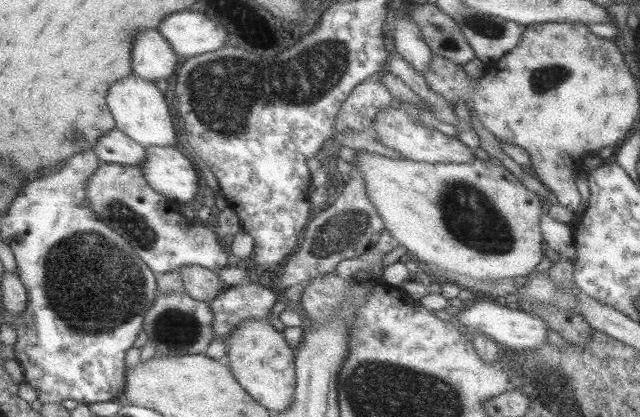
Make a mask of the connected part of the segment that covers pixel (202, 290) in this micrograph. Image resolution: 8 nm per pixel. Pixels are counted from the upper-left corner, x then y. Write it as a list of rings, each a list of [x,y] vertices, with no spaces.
[[[190,265],[182,266],[179,270],[182,272],[187,294],[193,299],[209,303],[227,286],[221,275],[208,267]]]

